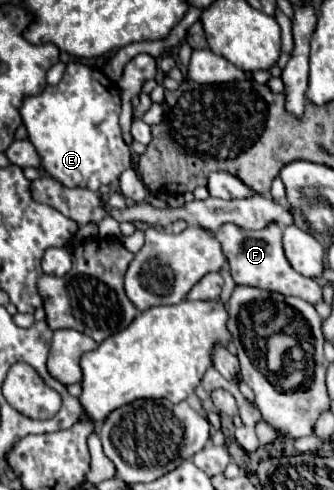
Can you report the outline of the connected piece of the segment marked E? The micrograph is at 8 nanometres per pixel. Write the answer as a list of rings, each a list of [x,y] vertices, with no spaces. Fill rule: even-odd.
[[[79,62],[67,64],[67,70],[59,84],[47,86],[39,96],[25,98],[19,108],[19,114],[29,134],[29,142],[35,146],[43,170],[67,188],[79,186],[93,192],[97,192],[103,184],[113,184],[115,180],[119,180],[119,174],[131,166],[131,150],[121,138],[119,112],[121,98],[117,86],[99,70],[93,70]]]

